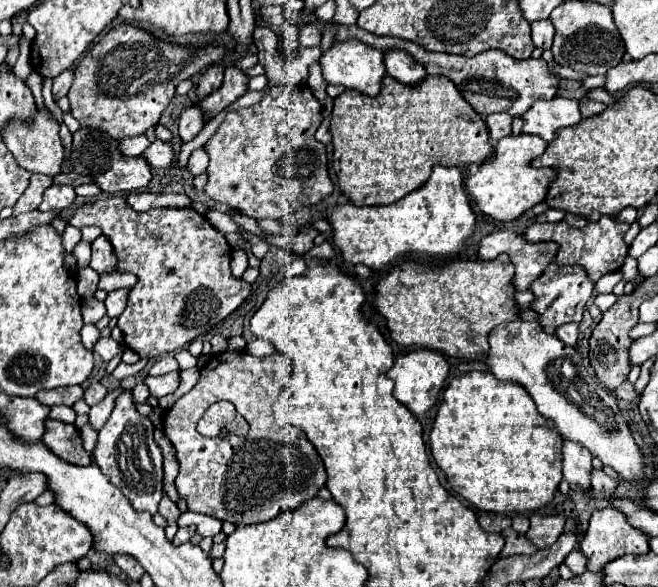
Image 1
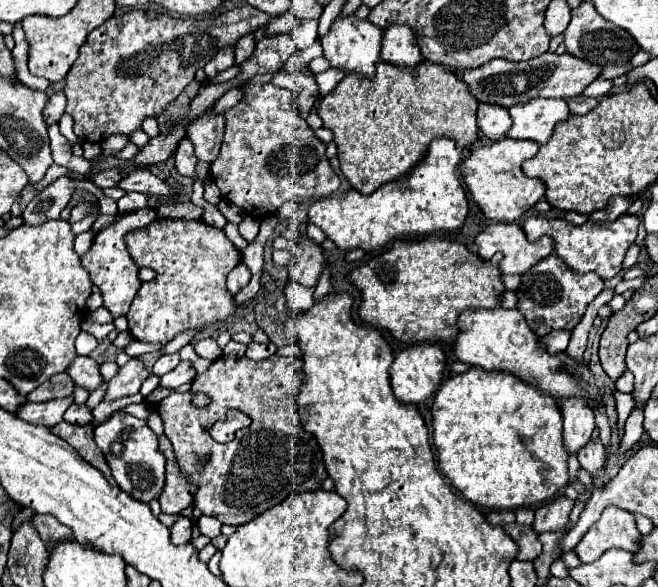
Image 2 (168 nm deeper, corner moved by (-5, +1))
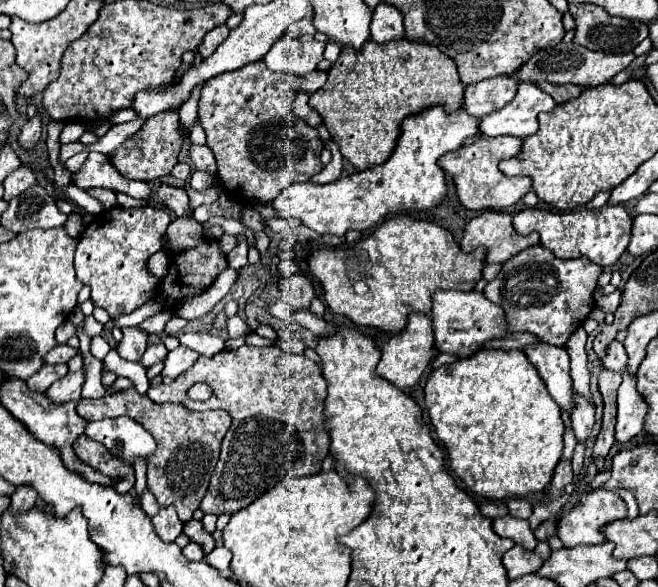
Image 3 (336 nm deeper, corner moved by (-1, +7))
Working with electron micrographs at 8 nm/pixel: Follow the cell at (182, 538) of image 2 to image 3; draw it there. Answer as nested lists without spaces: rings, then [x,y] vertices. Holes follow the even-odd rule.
[[[173,507],[161,509],[155,517],[151,517],[151,523],[155,527],[155,533],[163,541],[175,541],[183,533],[183,523],[177,517],[177,511]]]

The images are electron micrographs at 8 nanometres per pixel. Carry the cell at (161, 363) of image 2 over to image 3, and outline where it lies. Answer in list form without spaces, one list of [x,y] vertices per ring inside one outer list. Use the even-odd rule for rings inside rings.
[[[153,343],[153,345],[149,345],[149,347],[145,349],[145,353],[143,353],[143,357],[141,357],[141,365],[143,365],[143,367],[151,367],[151,365],[157,363],[159,359],[163,359],[165,355],[167,355],[165,345],[163,345],[163,343]]]

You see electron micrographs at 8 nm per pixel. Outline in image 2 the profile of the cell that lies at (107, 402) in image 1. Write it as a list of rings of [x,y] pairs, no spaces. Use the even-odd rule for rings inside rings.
[[[131,359],[127,365],[123,365],[119,369],[119,373],[107,383],[103,401],[115,401],[121,399],[125,395],[135,395],[139,393],[143,381],[149,377],[149,373],[145,371],[143,363],[139,359]]]

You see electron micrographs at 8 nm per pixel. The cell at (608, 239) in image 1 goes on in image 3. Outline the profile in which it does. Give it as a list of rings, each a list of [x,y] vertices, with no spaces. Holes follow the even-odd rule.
[[[603,205],[601,209],[587,209],[577,207],[575,211],[555,213],[547,209],[523,209],[513,217],[513,227],[519,235],[539,233],[541,245],[555,253],[559,259],[573,259],[573,257],[589,257],[593,263],[601,267],[611,267],[615,261],[625,253],[627,239],[631,235],[631,217],[623,205]]]

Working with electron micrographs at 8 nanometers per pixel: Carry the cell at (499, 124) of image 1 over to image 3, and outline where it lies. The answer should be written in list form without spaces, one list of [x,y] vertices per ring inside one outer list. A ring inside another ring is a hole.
[[[507,75],[467,85],[463,95],[463,109],[469,115],[481,119],[491,111],[497,111],[499,107],[507,105],[515,97],[517,87],[519,83]]]

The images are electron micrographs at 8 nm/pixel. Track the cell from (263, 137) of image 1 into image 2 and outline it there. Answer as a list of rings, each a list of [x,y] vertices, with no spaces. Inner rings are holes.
[[[247,85],[243,87],[245,99],[225,111],[225,137],[217,159],[211,163],[211,179],[221,189],[221,197],[229,203],[241,207],[247,215],[265,219],[277,215],[287,201],[313,203],[325,197],[335,197],[341,187],[341,179],[333,173],[329,159],[325,157],[325,143],[313,135],[313,129],[297,115],[293,107],[291,91],[265,85]]]

